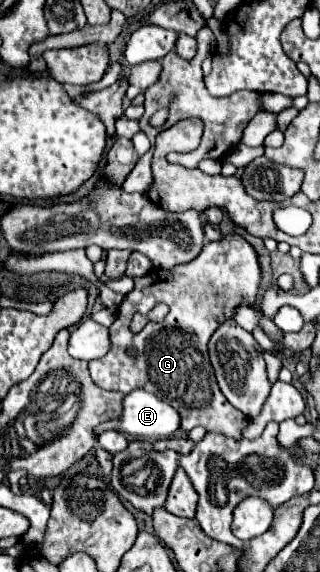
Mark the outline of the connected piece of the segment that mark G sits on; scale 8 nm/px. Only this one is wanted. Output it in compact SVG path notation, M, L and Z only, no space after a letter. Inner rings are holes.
M237 234L225 236L221 242L205 244L203 250L199 252L199 256L187 264L175 266L173 270L151 270L149 274L135 278L135 288L125 296L125 300L119 306L117 320L109 326L111 344L113 344L111 350L103 358L89 362L89 372L91 372L93 382L103 390L119 390L123 394L143 388L147 392L157 394L159 398L163 398L165 402L169 402L173 408L179 410L179 414L183 418L181 420L183 430L189 432L195 426L203 426L203 428L207 428L207 432L219 432L219 434L239 440L241 430L247 424L247 416L243 416L237 408L233 408L227 402L227 398L221 394L221 390L215 382L211 362L209 362L207 342L209 342L211 334L215 332L215 328L223 320L233 318L233 314L237 312L239 306L243 306L245 302L257 300L259 282L261 282L261 268L259 268L257 254L251 248L251 244L245 242ZM159 302L163 302L171 308L171 312L163 318L163 322L161 324L147 324L139 334L133 334L129 330L129 324L131 324L131 318L135 316L135 312L149 314L153 310L153 306ZM127 346L137 348L137 358L131 358L125 354Z

